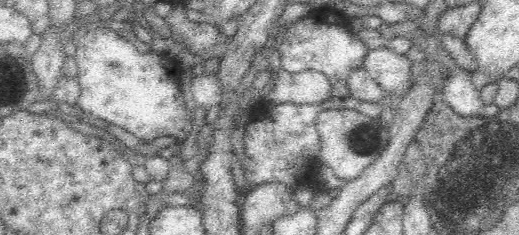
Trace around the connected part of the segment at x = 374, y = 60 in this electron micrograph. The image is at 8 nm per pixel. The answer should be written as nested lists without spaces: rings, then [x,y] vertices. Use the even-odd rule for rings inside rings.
[[[383,44],[378,49],[369,50],[362,67],[374,78],[376,83],[384,90],[384,106],[379,120],[386,123],[389,128],[394,121],[391,108],[386,106],[386,98],[390,96],[403,95],[412,86],[411,69],[413,64],[410,63],[405,54],[396,54],[387,44]]]

